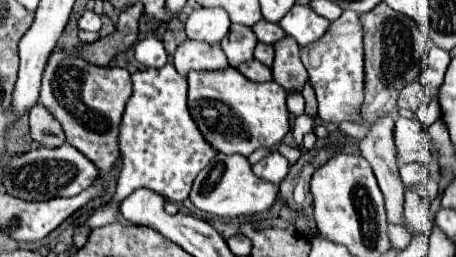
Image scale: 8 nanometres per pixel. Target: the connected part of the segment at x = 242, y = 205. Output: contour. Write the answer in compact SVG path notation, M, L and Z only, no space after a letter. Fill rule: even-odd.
M216 154L206 164L206 168L196 176L192 192L190 192L190 200L196 208L204 212L224 216L224 218L238 218L238 216L252 216L252 214L268 210L274 204L276 194L278 194L278 186L256 178L246 156Z

